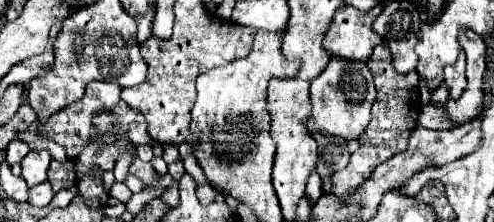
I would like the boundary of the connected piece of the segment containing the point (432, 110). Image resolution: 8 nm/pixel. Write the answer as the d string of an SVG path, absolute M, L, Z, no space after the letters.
M440 103L440 105L426 105L420 113L420 119L418 123L424 125L424 127L430 127L430 129L440 129L440 131L448 131L448 129L456 129L456 125L452 125L448 121L448 117L444 115L444 109L446 105Z

